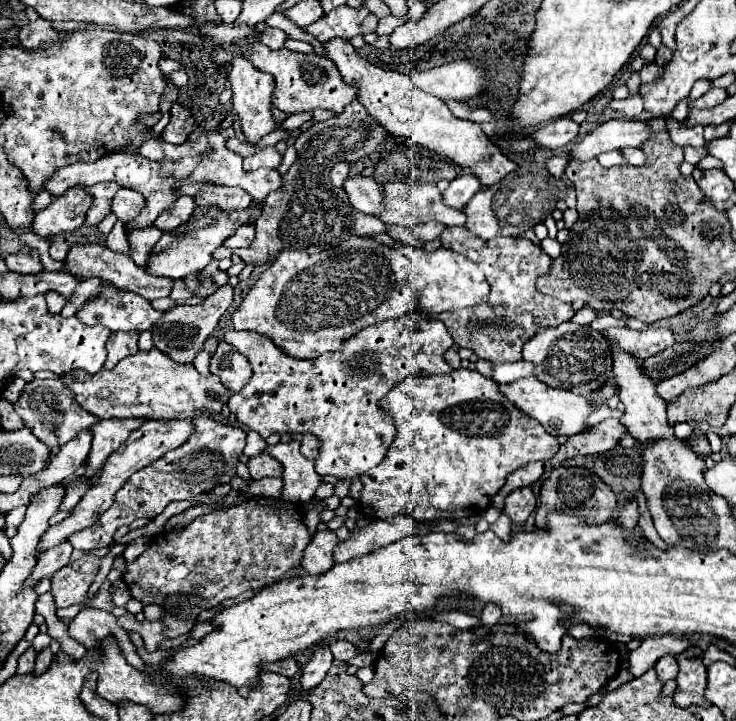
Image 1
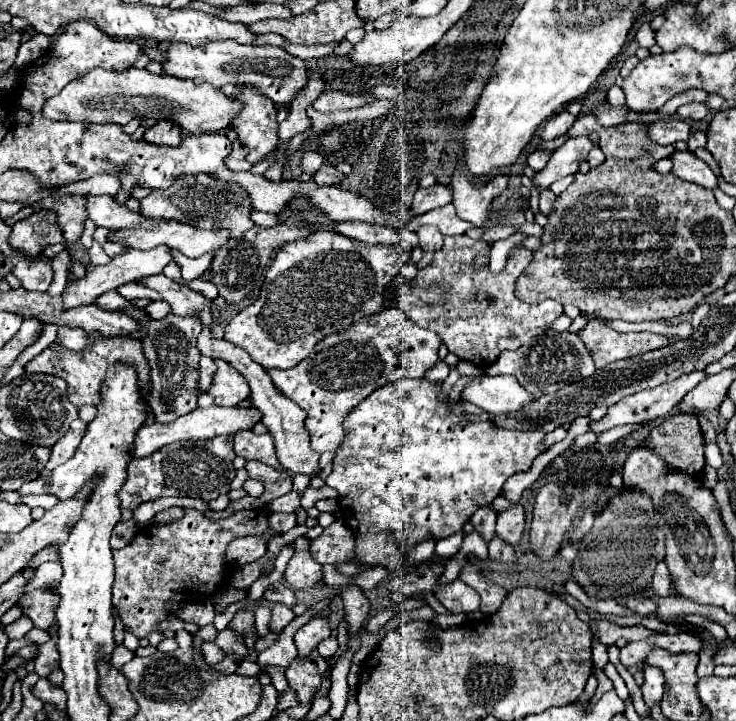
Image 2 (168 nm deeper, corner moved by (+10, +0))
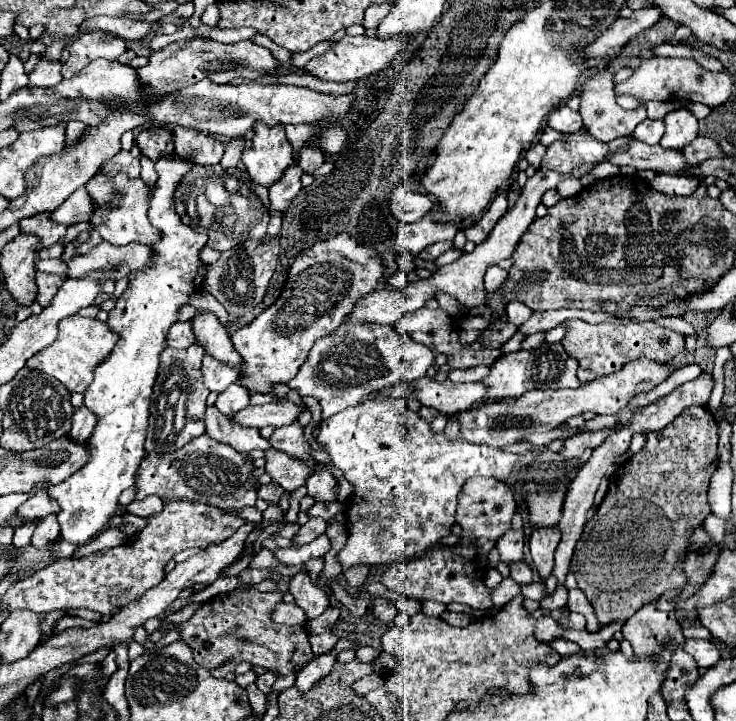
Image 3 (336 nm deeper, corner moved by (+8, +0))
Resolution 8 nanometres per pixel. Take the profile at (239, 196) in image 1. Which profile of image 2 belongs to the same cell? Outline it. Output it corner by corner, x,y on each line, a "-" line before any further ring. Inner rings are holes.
184,175
180,183
172,183
168,189
152,189
144,199
140,199
140,215
178,219
200,229
228,229
230,239
242,237
250,227
254,227
250,213
254,211
248,191
236,183
216,179
216,175

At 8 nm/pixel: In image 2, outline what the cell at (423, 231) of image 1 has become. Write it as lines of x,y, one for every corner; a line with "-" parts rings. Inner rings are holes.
420,227
418,229
418,239
422,251
438,251
442,247
442,235
436,227

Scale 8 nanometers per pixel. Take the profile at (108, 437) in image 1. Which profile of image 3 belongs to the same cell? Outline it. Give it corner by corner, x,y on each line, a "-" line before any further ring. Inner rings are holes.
52,513
40,520
34,535
32,535
32,545
44,547
48,543
54,543
58,537
60,537
60,525
57,514

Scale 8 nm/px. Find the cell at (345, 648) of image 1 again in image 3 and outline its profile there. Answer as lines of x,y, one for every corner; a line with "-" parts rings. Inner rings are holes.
322,633
322,635
310,635
310,645
312,645
312,651
316,655
324,655
328,651
332,651
334,643
338,641
338,637
334,633

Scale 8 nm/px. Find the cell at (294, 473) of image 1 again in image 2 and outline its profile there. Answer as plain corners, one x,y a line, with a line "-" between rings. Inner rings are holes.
240,431
234,435
234,453
244,457
244,459
258,459
266,465
272,465
278,471
286,471
274,453
274,441
270,433
266,435
256,435
252,431

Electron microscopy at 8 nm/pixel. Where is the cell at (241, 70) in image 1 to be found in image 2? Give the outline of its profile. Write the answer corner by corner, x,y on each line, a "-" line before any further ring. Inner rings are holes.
238,87
240,93
236,99
244,103
242,111
234,117
234,129
238,139
248,147
246,159
256,165
270,157
278,147
278,123
274,103
252,91
252,87

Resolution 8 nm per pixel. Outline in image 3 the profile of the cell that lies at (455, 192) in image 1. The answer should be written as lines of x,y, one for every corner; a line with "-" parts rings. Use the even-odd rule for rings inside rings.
398,187
390,199
392,199
390,207
402,223
414,223
414,221
422,219
434,207
434,203
428,195
406,191
406,187

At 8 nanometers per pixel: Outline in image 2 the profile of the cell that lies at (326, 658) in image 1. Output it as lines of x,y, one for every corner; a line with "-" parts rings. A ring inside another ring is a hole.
314,617
310,623
300,627
300,631
294,637
294,643
296,643
298,653
304,657
304,655
308,655
308,651
316,649
316,645
326,637
330,637
328,619
326,617

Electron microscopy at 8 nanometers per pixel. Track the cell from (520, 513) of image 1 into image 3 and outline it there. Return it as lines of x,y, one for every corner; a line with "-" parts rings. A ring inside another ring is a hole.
508,529
496,543
500,551
500,559
504,563
520,561
522,559
522,547
524,547
524,531
522,529

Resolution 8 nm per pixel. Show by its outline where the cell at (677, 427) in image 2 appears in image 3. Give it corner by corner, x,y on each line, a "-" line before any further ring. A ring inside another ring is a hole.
690,407
690,411
684,411
662,431
648,433
642,451
622,463
610,477
608,493
594,517
584,525
570,563
570,571
574,573
580,591
592,603
600,627
616,619
632,617
640,607
654,603
666,591
684,589
686,575
678,571
678,555
686,549
686,531
698,527
710,513
706,491
710,477
718,467
716,445
718,429
712,413
706,407
-
672,565
674,577
666,577

